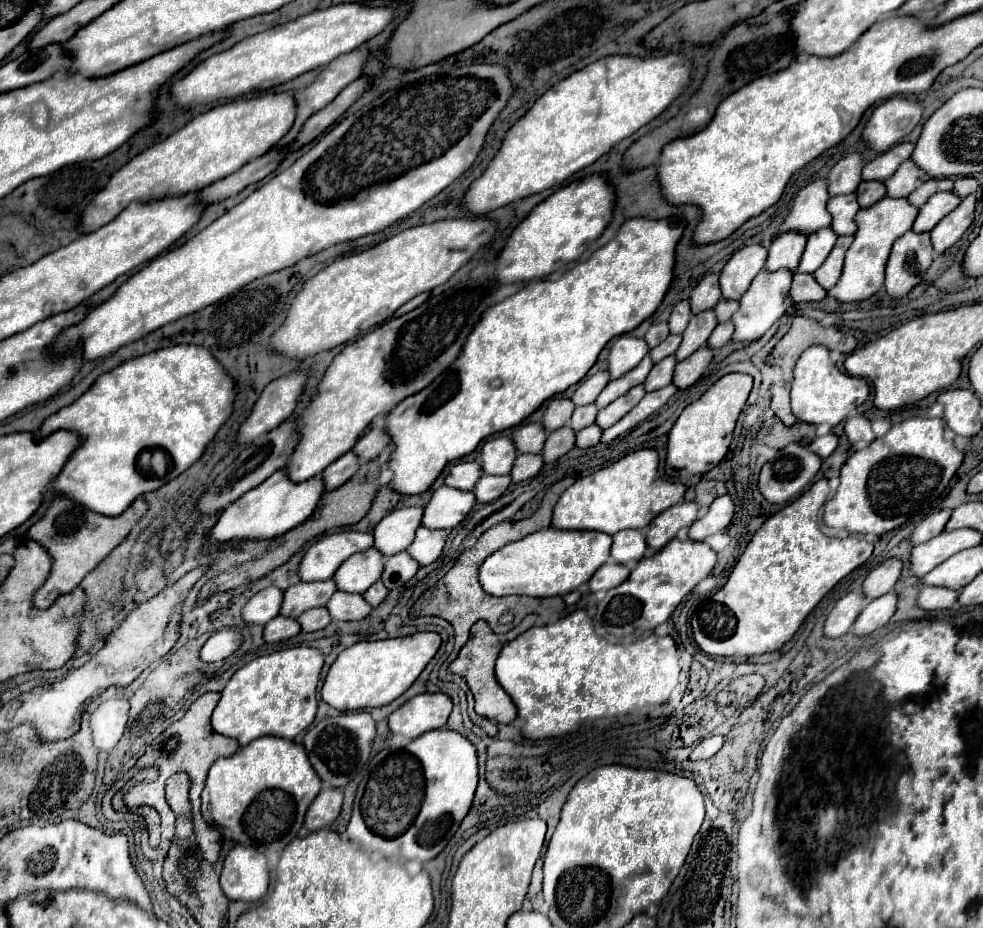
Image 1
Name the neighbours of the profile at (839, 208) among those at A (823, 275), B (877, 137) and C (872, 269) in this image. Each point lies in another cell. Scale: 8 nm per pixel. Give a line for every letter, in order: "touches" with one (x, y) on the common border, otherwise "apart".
A: touches (846, 234)
B: apart
C: touches (856, 222)

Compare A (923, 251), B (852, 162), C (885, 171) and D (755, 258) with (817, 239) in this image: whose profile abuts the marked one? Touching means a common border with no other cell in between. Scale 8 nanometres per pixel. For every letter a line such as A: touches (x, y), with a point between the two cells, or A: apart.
A: apart
B: apart
C: apart
D: apart

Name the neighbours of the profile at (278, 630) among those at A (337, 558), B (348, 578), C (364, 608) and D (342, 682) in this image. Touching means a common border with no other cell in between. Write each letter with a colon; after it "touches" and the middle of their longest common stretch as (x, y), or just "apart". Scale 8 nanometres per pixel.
A: apart
B: apart
C: apart
D: apart

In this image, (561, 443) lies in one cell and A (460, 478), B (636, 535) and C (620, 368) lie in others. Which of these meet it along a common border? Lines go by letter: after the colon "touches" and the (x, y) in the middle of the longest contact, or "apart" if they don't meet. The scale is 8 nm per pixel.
A: apart
B: apart
C: apart

